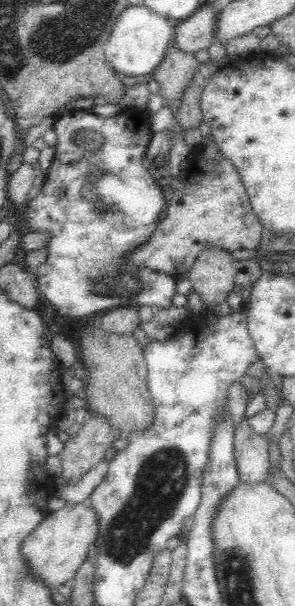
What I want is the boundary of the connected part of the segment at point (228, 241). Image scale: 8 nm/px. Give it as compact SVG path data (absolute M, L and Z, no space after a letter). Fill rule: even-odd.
M214 138L198 145L192 158L181 170L181 175L172 177L172 199L169 200L164 218L158 222L156 230L146 238L144 244L128 250L126 256L122 256L122 263L173 275L189 271L206 244L231 253L259 246L262 225L252 213L250 200L236 167L218 148Z

